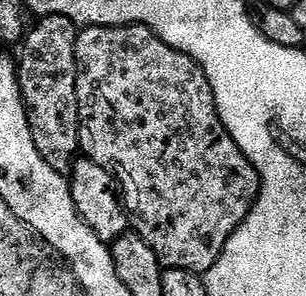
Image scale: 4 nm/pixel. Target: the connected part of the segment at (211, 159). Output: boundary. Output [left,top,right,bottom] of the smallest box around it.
[75,23,261,276]

